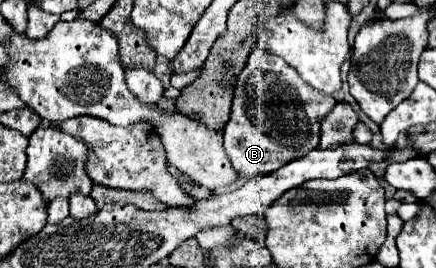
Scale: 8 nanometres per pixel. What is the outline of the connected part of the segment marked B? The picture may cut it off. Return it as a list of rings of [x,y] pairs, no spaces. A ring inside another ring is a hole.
[[[254,47],[248,55],[246,67],[238,75],[232,115],[224,127],[224,149],[232,167],[248,177],[258,177],[284,167],[288,161],[308,155],[320,145],[320,125],[324,117],[336,107],[336,99],[330,95],[320,95],[312,91],[298,75],[272,53]],[[288,109],[292,119],[284,117],[280,111]]]

